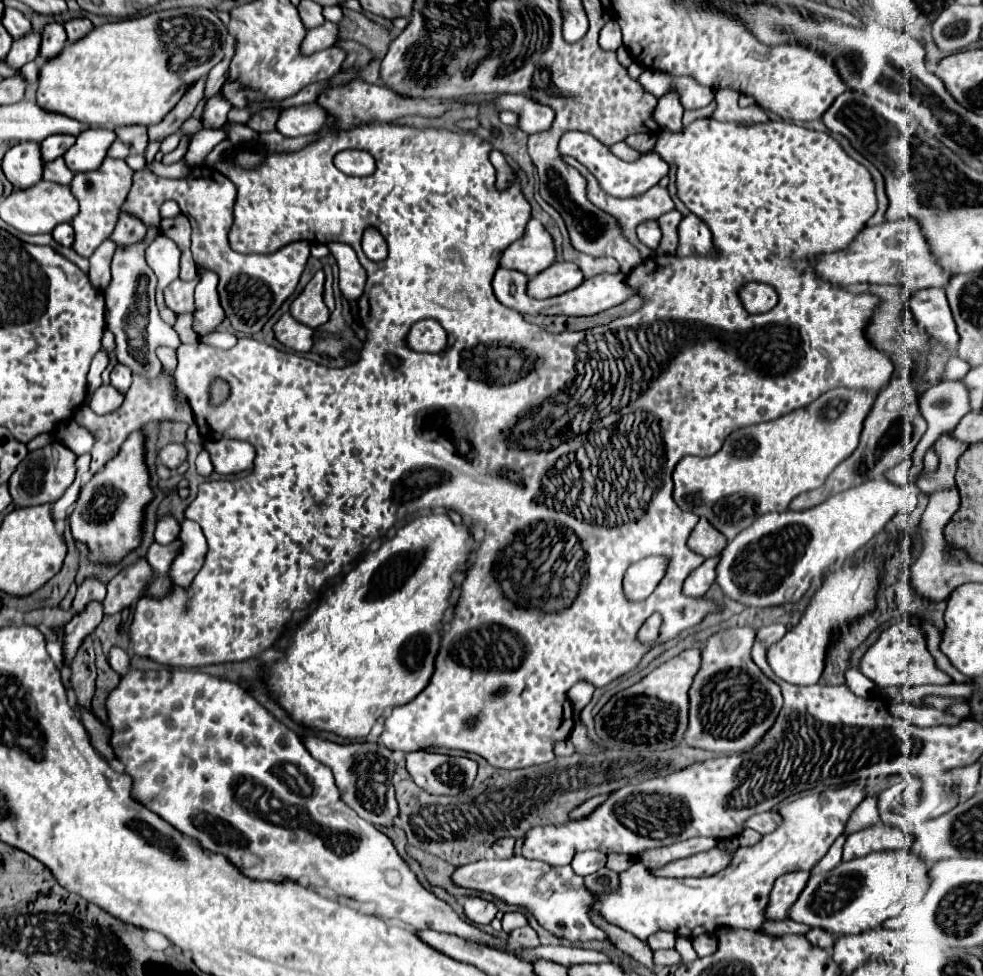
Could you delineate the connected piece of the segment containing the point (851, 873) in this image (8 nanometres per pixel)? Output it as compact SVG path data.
M909 850L901 852L873 852L873 856L865 856L861 860L849 860L841 862L837 868L815 874L809 878L807 886L803 888L801 896L793 902L789 908L789 918L801 924L807 924L809 928L821 928L825 932L831 932L835 936L853 936L853 934L863 934L867 930L879 928L887 918L895 918L901 914L905 904L919 902L921 896L925 896L925 888L929 888L929 866L921 864L915 854Z

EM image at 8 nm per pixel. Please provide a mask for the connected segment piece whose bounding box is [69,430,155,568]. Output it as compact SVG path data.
M135 430L121 444L117 456L109 460L81 488L81 498L69 516L71 534L77 542L87 544L91 564L109 568L117 566L129 552L141 546L145 508L155 498L149 468L145 464L145 434Z

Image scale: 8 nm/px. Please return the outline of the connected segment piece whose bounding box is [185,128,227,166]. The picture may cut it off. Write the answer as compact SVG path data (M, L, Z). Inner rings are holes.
M205 128L199 130L199 132L193 134L193 138L191 138L189 150L187 150L187 154L185 154L185 162L187 162L189 166L203 164L205 158L207 158L207 154L209 154L219 142L223 142L223 140L227 140L227 134L225 134L223 128L219 128L219 130L205 130Z

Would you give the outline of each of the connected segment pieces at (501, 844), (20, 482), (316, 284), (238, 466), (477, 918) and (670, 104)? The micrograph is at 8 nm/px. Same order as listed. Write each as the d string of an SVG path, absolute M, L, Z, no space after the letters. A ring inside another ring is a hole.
M503 838L493 844L493 852L497 858L511 858L515 854L515 840L513 838Z
M51 442L45 448L31 452L27 460L21 462L17 470L13 472L13 476L9 478L9 494L11 494L15 508L57 502L75 480L75 460L77 456L73 456L73 452L69 452L69 448L59 442Z
M317 272L305 290L291 302L291 316L311 328L319 328L329 320L329 310L323 302L325 274Z
M229 438L205 442L205 450L209 452L215 472L219 474L235 474L249 470L255 458L255 448L249 442L239 442Z
M467 896L465 898L465 906L463 906L465 918L475 924L475 926L483 926L483 924L491 924L491 920L497 914L497 908L493 902L481 900L479 896Z
M667 94L659 100L659 104L655 108L655 120L663 130L679 132L683 128L681 116L683 116L683 106L681 106L677 94Z

